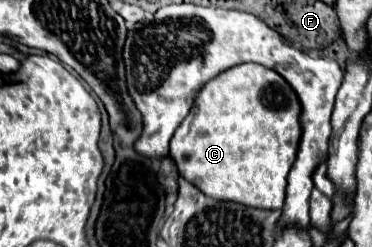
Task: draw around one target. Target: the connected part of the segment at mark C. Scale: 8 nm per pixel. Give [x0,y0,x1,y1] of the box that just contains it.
[170,63,302,209]

